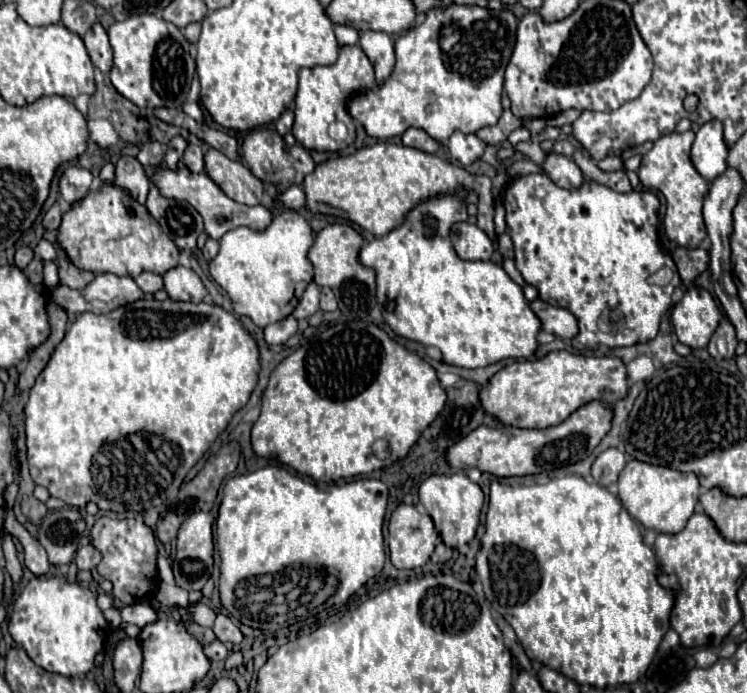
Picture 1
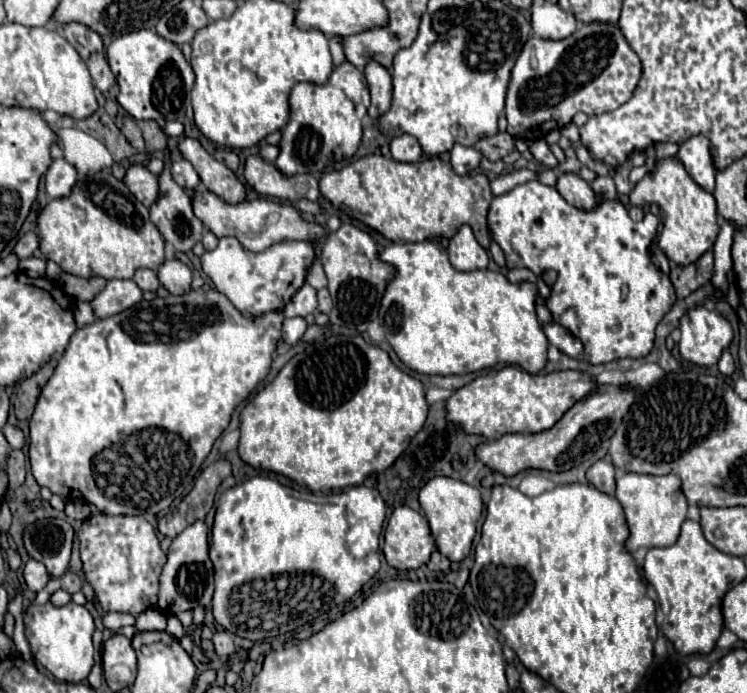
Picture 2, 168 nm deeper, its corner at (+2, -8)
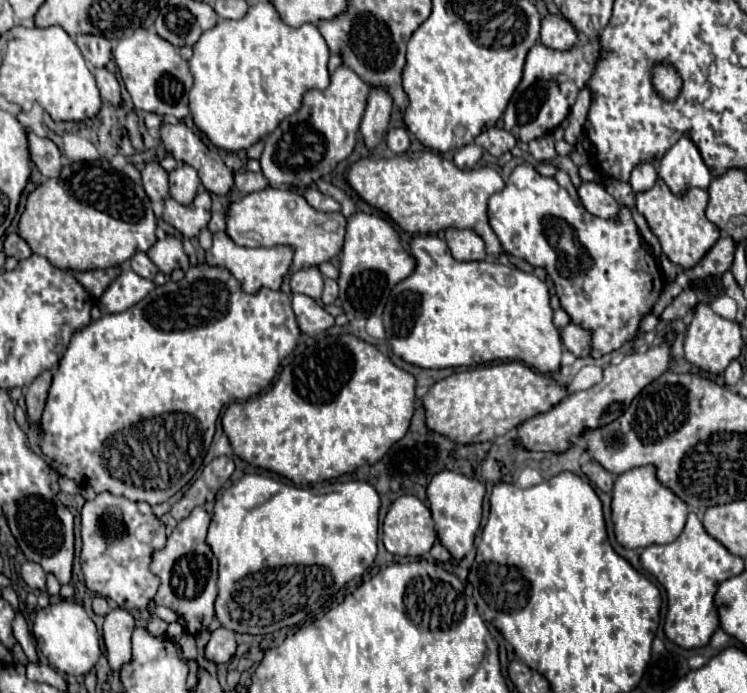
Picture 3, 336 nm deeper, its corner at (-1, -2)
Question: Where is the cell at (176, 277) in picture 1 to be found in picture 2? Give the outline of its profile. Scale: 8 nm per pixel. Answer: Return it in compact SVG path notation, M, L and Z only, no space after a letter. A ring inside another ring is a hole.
M164 260L158 268L158 280L170 294L186 294L192 282L192 270L180 260Z

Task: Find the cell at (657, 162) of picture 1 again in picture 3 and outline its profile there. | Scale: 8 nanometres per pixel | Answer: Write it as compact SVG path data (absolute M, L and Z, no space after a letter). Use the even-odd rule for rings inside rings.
M657 178L653 188L639 192L635 198L635 206L639 214L645 216L653 234L659 238L663 252L677 266L683 266L683 268L695 266L721 236L719 228L713 222L709 222L705 216L707 200L709 200L709 194L707 190L701 190L701 188L689 188L685 194L677 196L669 190L669 186L661 178Z

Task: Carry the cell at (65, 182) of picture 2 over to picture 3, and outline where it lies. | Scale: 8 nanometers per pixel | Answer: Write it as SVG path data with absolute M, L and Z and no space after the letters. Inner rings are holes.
M29 132L29 150L31 160L37 164L45 178L57 178L61 174L61 152L55 142L51 142L49 138L37 138L33 132Z

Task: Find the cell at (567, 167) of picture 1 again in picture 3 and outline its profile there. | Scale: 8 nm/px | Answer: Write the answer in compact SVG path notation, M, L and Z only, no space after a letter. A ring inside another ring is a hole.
M581 182L577 194L583 208L599 218L615 218L619 212L615 198L597 182Z

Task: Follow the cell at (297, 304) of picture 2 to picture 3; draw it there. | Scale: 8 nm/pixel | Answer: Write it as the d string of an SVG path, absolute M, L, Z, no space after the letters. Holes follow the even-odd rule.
M303 268L291 276L289 286L291 294L305 294L311 296L313 300L319 300L323 290L323 276L317 268Z

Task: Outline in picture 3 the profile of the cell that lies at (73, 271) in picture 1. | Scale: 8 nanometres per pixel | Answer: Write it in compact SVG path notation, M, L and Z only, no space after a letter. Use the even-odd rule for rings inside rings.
M107 268L107 270L89 270L89 272L73 272L75 280L95 298L99 298L105 288L117 278L119 268Z

